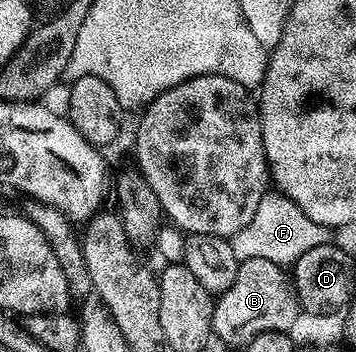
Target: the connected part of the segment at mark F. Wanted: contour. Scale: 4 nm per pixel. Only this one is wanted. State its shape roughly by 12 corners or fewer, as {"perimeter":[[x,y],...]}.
{"perimeter":[[271,189],[230,238],[240,261],[294,265],[332,242],[293,201]]}

